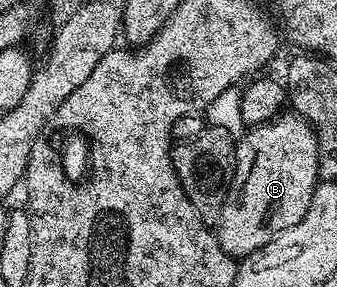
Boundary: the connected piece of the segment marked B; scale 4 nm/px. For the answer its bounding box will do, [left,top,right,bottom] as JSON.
[213,111,319,259]

